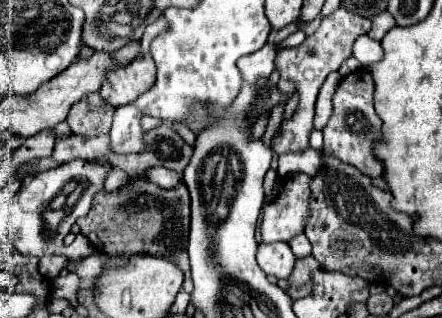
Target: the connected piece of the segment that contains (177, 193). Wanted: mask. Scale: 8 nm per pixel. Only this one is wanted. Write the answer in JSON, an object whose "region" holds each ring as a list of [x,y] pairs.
{"region":[[[139,177],[127,187],[115,191],[101,189],[91,205],[91,211],[77,219],[81,235],[103,253],[149,253],[153,257],[163,257],[173,261],[185,273],[185,283],[189,285],[189,257],[187,257],[187,235],[189,235],[189,191],[185,183],[173,189],[161,189],[149,179]]]}

